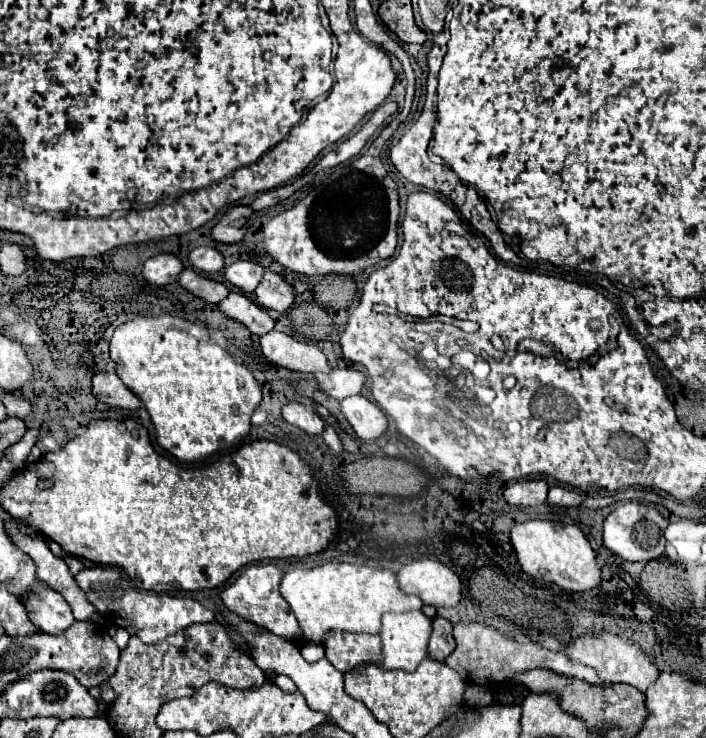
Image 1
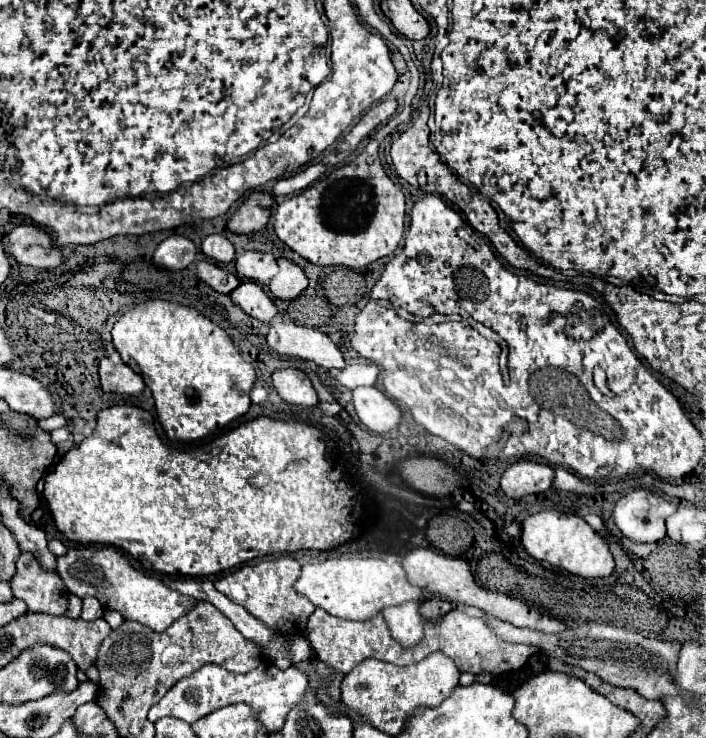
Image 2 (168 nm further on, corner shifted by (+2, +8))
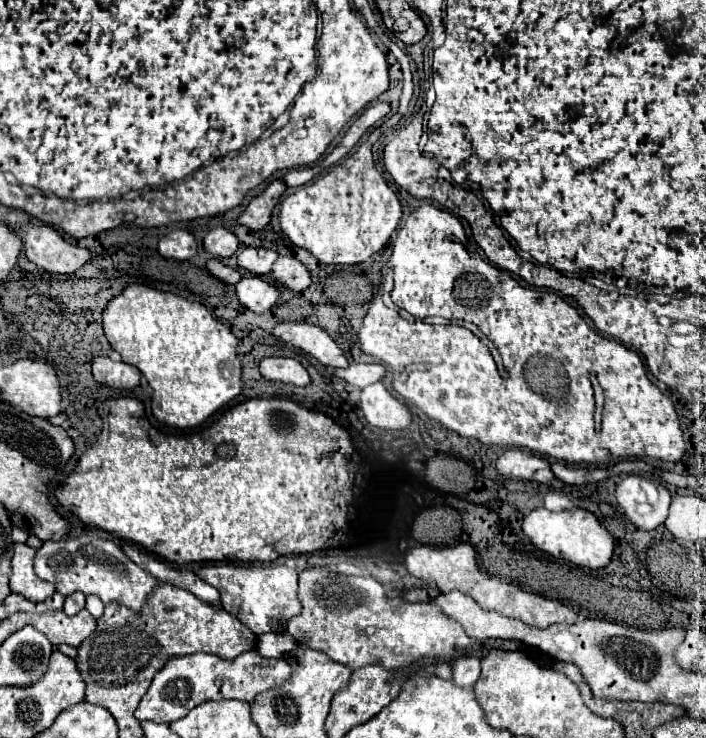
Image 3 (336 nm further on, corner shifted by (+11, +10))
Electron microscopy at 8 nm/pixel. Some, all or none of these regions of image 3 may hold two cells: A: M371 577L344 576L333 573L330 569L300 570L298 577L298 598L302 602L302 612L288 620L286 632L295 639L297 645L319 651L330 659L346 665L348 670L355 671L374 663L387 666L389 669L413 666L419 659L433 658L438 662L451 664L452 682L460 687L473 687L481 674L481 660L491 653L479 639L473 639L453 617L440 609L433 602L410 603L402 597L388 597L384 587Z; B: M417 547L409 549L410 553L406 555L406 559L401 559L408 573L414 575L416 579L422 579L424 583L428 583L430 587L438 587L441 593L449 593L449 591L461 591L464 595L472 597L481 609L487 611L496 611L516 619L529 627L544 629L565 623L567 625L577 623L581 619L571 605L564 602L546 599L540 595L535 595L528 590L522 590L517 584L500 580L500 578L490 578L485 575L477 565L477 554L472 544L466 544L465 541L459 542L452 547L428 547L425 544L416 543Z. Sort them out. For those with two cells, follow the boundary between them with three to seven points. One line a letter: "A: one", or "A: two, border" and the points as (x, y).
A: two, border (480, 660), (475, 656), (462, 655), (451, 664)
B: one

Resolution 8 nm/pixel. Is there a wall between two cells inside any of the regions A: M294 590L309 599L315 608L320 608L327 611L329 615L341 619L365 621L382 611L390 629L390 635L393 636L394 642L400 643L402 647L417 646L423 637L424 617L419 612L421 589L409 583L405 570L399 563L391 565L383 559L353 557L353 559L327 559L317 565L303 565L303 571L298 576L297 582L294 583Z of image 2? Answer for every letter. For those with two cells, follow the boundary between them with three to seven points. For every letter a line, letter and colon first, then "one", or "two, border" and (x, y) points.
A: two, border (419, 602), (407, 600), (396, 605), (387, 606), (381, 610)

